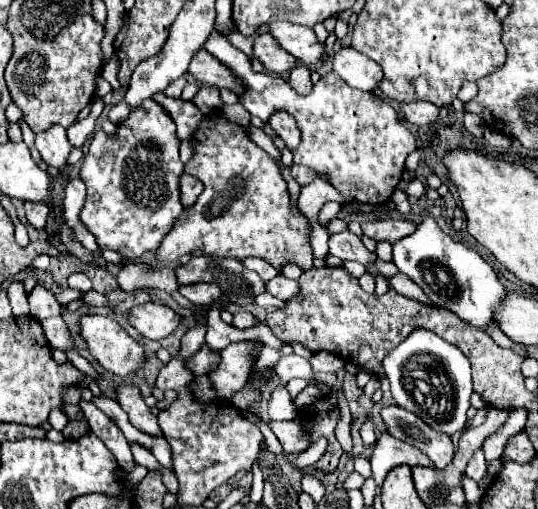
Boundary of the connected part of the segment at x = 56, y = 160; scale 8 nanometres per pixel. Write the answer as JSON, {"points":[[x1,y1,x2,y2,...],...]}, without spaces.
{"points":[[54,127,44,133,36,135,36,149,40,151,42,159,56,169,62,169,68,161,68,155,72,151,72,145,66,137,64,127]]}

